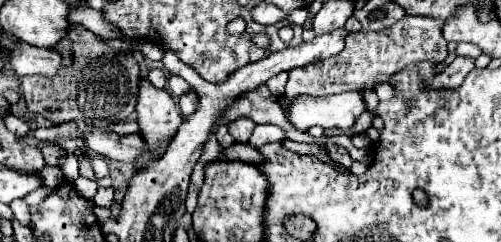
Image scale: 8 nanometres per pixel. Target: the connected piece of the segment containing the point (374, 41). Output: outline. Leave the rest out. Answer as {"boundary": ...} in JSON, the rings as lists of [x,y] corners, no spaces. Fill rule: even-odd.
{"boundary":[[[404,16],[394,26],[382,30],[382,32],[350,32],[346,36],[346,46],[340,54],[334,58],[312,62],[302,68],[290,70],[290,78],[286,84],[286,94],[280,98],[280,106],[284,114],[288,114],[288,100],[310,94],[310,96],[330,96],[330,94],[342,94],[342,92],[372,92],[376,84],[388,82],[396,72],[408,68],[410,64],[422,62],[422,60],[444,60],[448,56],[446,52],[446,40],[442,36],[442,22],[430,20],[430,18],[418,18],[418,16]]]}

